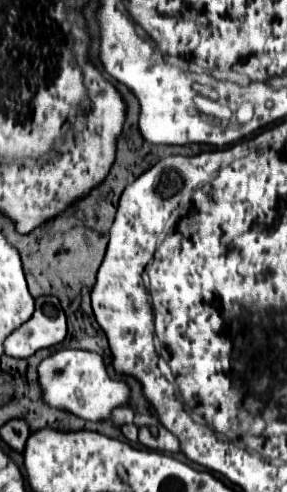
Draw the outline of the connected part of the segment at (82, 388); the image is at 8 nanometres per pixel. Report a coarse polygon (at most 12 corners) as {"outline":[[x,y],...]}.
{"outline":[[61,349],[37,367],[43,403],[91,423],[129,407],[103,357]]}

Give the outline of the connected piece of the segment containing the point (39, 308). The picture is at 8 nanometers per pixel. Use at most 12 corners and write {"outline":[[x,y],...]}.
{"outline":[[37,297],[33,317],[3,343],[27,359],[61,343],[67,321],[57,297]]}

